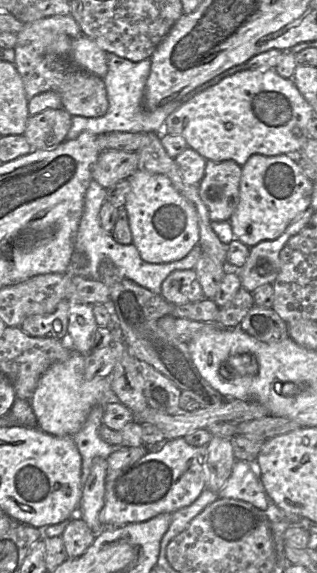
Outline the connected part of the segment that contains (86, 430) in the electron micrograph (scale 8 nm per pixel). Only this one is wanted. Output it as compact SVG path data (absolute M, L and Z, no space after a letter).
M94 406L88 414L82 428L73 435L74 442L81 455L81 490L89 476L94 458L100 457L107 459L116 450L123 447L134 447L110 444L100 437L99 427L102 424L104 406Z

